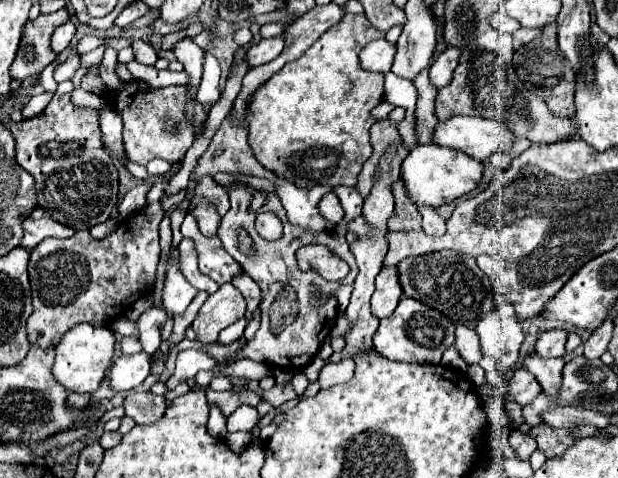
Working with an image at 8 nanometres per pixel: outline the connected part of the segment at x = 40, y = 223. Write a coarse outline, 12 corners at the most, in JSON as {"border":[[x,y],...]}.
{"border":[[51,217],[23,221],[19,247],[31,251],[47,237],[73,237],[75,229]]}

